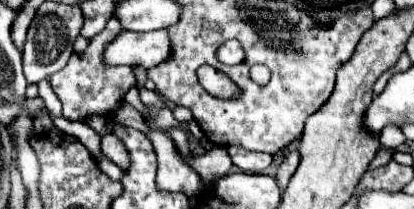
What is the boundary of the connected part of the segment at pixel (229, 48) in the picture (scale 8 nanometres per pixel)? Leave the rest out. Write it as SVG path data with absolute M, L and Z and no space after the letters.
M228 40L228 42L224 42L224 44L218 48L216 56L218 56L218 60L220 60L222 64L236 65L244 60L244 50L242 50L242 46L240 46L236 40Z

